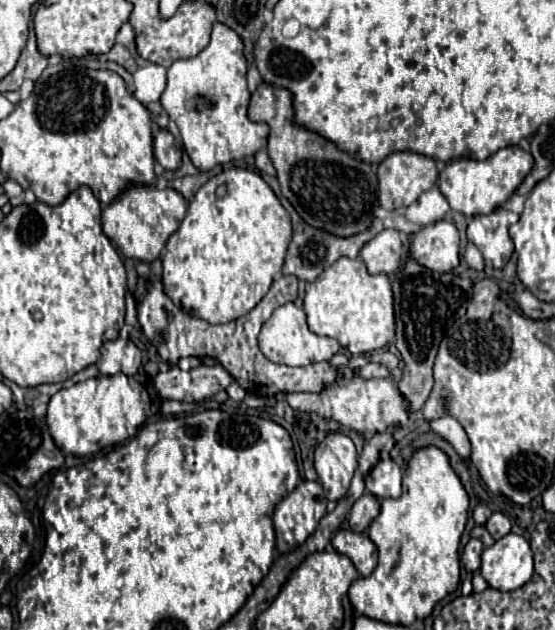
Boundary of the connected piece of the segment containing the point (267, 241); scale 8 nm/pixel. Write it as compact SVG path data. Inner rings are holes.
M242 168L222 172L210 178L196 192L194 200L188 206L184 222L166 242L166 254L162 256L164 292L178 308L196 318L202 318L210 324L232 322L248 314L268 292L274 274L282 270L290 238L292 238L290 216L258 172ZM220 184L226 184L226 194L222 198L216 196L216 188Z

